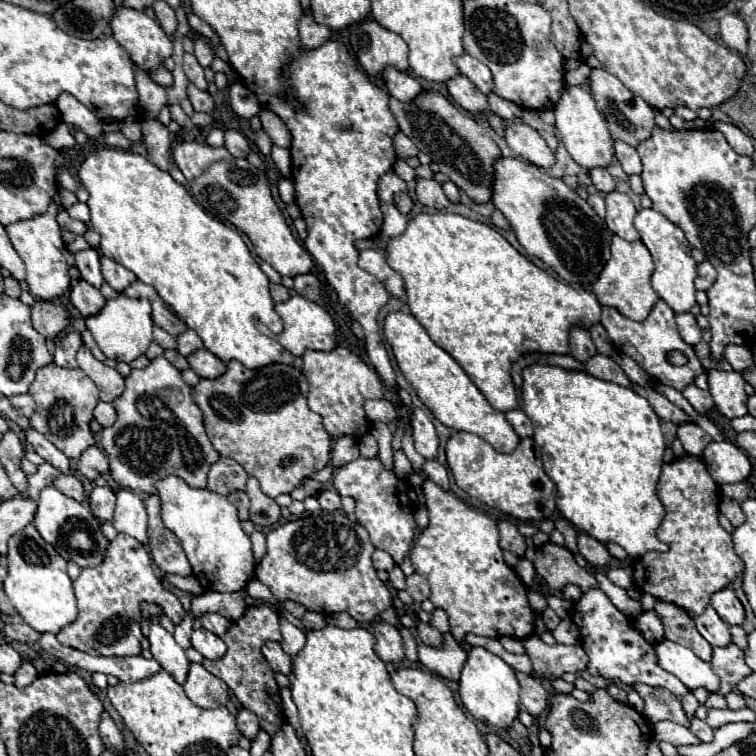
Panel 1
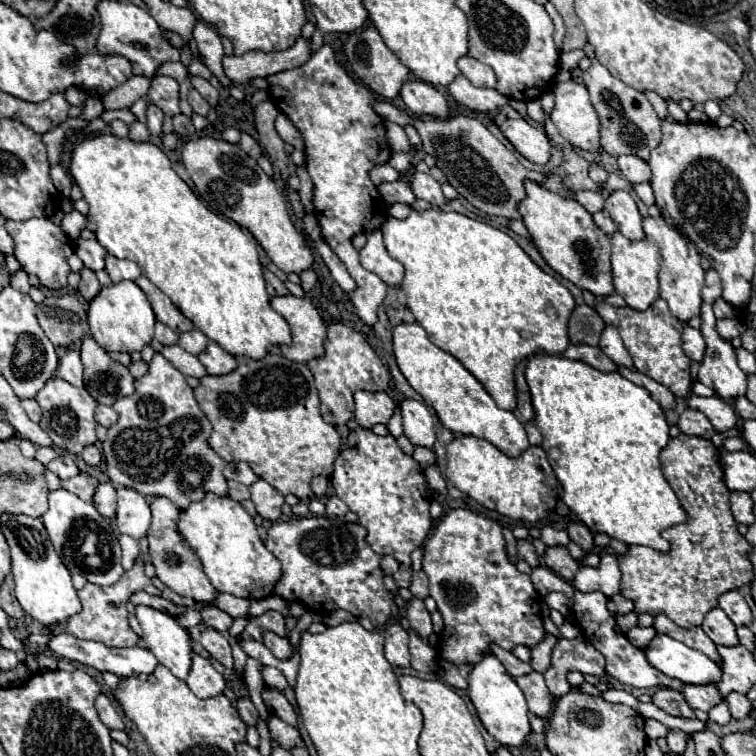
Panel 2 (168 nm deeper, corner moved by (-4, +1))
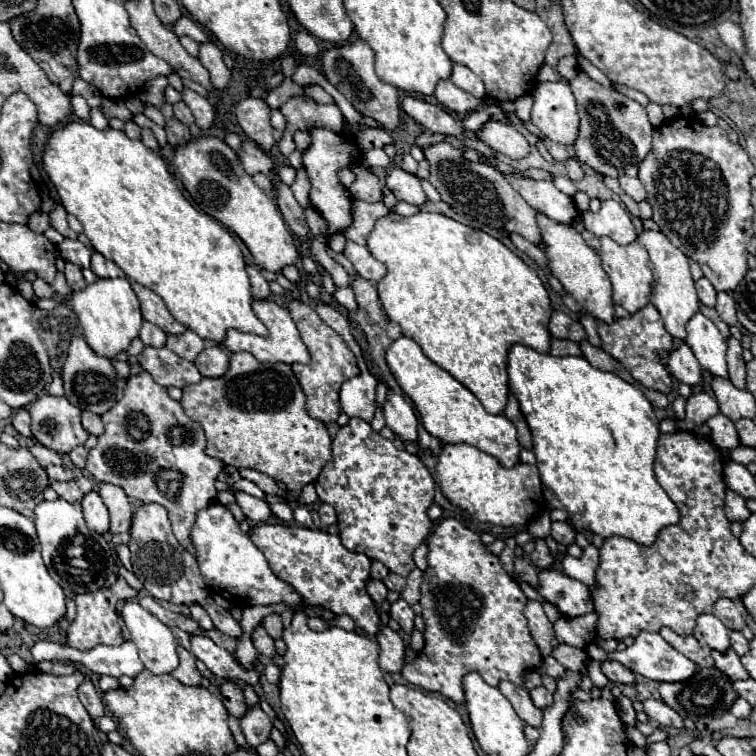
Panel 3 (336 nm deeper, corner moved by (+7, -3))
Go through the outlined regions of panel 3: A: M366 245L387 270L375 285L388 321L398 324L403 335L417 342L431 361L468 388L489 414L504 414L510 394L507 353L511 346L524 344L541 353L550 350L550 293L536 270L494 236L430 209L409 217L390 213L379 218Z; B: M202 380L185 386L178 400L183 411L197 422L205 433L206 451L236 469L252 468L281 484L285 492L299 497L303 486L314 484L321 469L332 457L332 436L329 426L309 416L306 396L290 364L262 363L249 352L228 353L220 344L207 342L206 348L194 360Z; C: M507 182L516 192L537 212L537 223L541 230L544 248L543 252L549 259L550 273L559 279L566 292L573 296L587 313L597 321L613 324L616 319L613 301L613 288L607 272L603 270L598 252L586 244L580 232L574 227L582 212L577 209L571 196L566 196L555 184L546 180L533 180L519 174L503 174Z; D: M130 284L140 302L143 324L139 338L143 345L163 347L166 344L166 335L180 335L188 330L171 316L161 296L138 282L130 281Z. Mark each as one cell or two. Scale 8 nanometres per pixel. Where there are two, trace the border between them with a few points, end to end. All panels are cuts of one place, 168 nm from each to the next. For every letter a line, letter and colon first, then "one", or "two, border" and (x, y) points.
A: one
B: two, border (230, 353), (225, 373), (216, 377), (202, 377)
C: two, border (537, 213), (542, 213), (561, 223), (573, 225)
D: two, border (143, 321), (146, 320), (154, 323), (166, 334)

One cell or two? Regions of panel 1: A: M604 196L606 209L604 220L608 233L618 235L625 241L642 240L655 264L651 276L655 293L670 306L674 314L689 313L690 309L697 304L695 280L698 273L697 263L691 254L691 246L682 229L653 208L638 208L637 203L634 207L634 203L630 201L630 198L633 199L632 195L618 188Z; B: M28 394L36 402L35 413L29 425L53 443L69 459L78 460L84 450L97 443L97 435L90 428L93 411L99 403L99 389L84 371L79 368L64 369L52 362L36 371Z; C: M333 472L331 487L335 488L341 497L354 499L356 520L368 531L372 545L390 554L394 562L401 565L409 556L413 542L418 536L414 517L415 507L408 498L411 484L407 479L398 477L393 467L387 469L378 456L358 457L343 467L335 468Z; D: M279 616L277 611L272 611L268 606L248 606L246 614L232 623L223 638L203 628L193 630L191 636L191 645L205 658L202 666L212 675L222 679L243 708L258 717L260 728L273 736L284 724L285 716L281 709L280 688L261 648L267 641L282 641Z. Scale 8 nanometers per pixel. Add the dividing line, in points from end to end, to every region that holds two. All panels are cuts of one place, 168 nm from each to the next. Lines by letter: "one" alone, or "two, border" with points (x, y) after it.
A: two, border (638, 208), (635, 212), (633, 225), (641, 239)
B: one
C: one
D: two, border (223, 638), (223, 642), (226, 645), (223, 655), (220, 658), (205, 659)

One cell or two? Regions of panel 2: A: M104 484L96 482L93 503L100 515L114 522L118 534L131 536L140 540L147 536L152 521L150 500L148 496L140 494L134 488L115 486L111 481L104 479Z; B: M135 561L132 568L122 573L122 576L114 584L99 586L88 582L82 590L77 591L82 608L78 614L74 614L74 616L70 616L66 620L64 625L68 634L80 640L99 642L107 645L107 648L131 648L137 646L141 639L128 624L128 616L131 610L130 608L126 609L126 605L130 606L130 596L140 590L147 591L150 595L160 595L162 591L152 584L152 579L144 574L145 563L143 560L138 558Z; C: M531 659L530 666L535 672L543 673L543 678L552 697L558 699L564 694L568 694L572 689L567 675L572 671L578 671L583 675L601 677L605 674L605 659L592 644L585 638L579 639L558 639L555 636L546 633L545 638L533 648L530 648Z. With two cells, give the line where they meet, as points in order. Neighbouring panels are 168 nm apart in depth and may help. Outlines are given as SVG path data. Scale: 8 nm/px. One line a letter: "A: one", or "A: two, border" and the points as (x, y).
A: two, border (117, 486), (116, 510), (113, 520)
B: one
C: two, border (559, 639), (551, 650), (550, 663), (543, 673)

